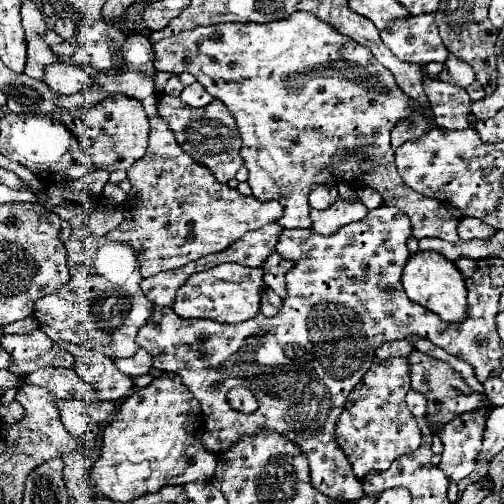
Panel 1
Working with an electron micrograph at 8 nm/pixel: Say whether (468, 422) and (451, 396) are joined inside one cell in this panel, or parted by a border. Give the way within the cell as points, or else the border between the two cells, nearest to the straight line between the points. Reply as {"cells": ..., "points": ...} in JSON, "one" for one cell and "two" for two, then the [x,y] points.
{"cells":"two","points":[[435,433],[439,425],[452,421],[452,418],[461,416],[461,413],[473,412],[475,409],[484,406]]}

